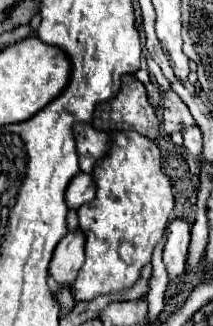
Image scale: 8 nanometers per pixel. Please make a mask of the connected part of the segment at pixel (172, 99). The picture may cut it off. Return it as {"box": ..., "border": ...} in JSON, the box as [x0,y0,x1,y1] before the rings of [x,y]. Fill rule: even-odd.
{"box":[162,90,194,134],"border":[[[172,90],[164,92],[162,108],[164,108],[164,122],[162,124],[168,134],[180,130],[186,124],[194,124],[194,118],[192,118],[188,106]]]}

